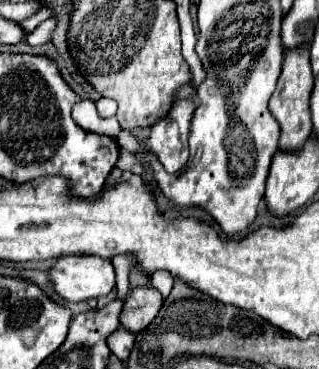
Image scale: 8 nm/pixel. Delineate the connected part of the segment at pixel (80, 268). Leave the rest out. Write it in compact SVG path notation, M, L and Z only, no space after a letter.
M64 256L50 268L50 278L54 290L70 302L106 296L116 286L112 262L100 256Z

